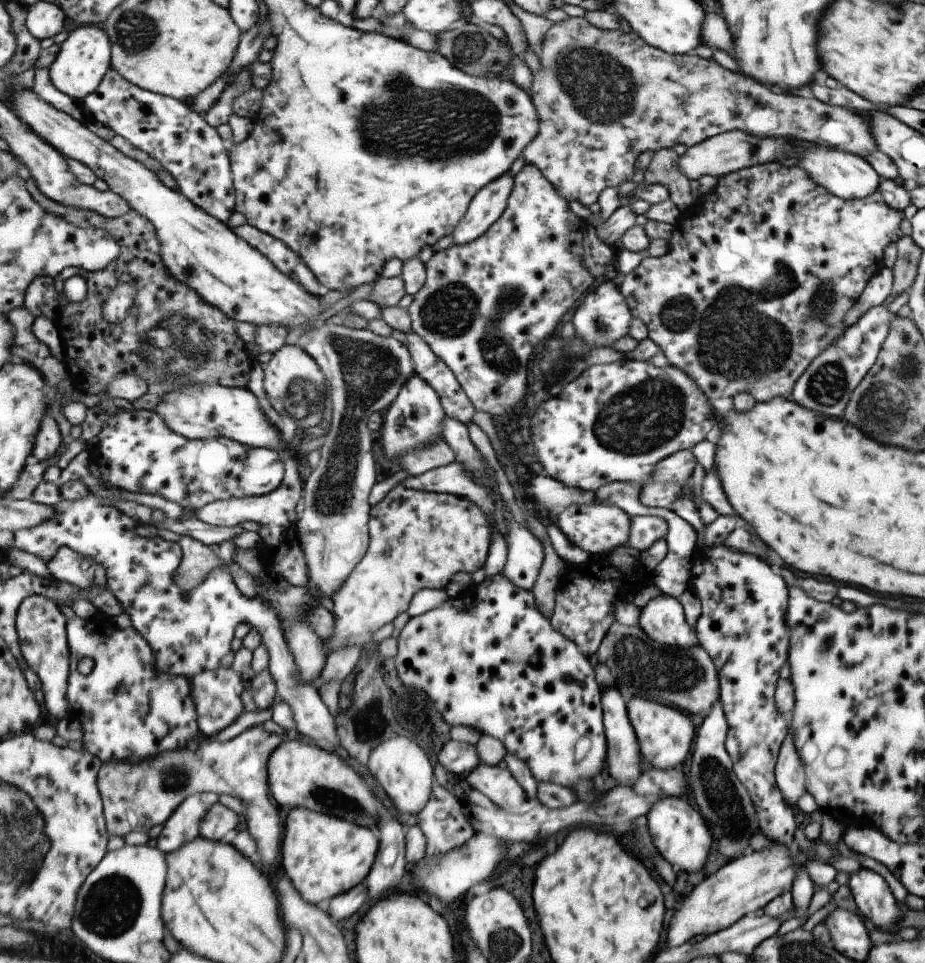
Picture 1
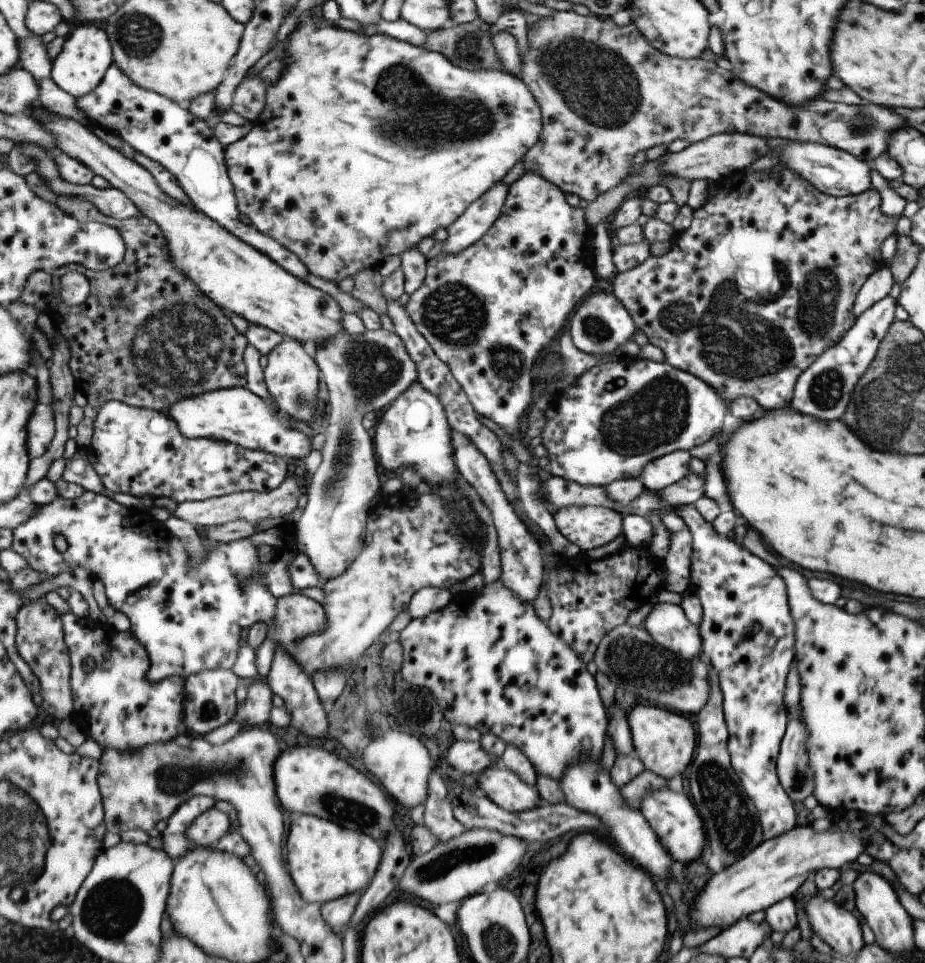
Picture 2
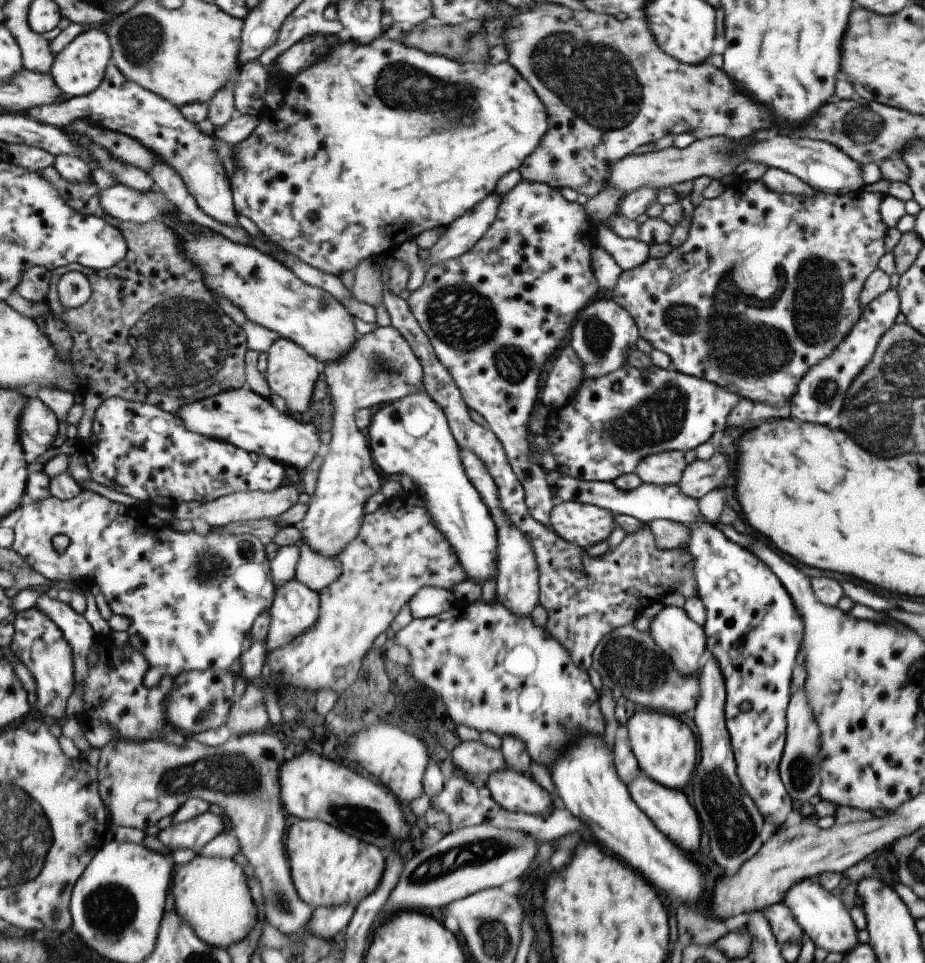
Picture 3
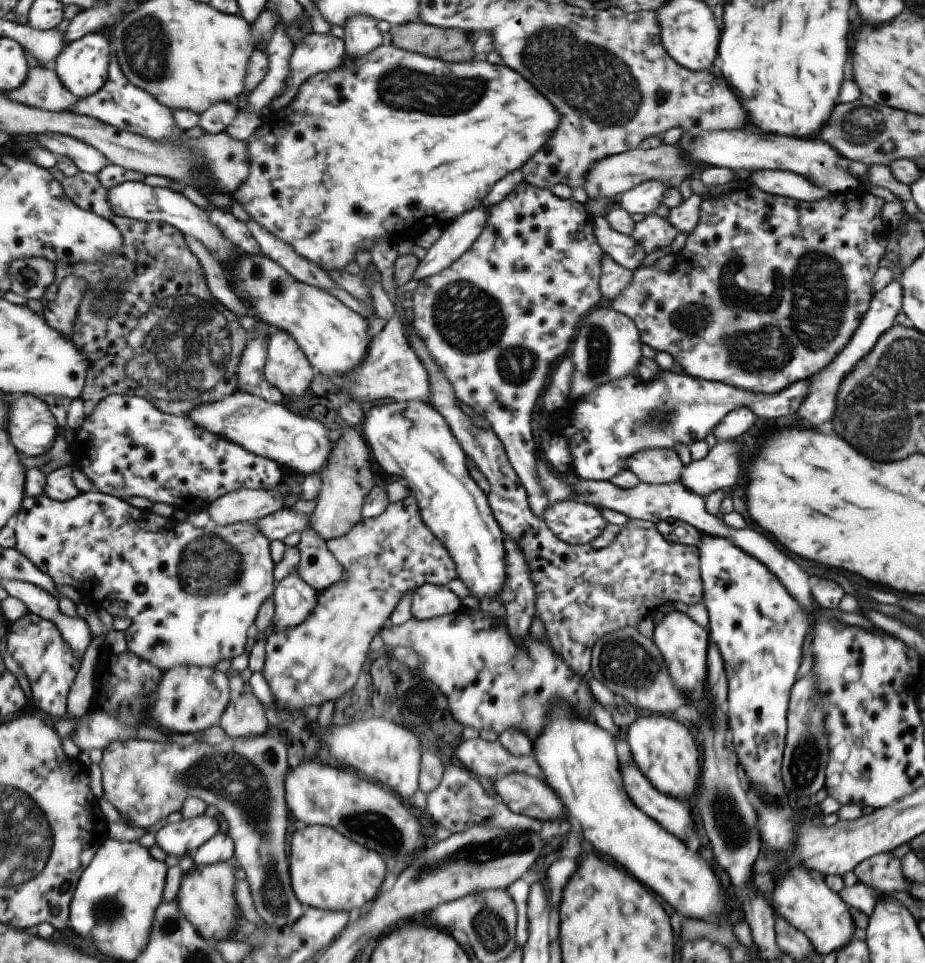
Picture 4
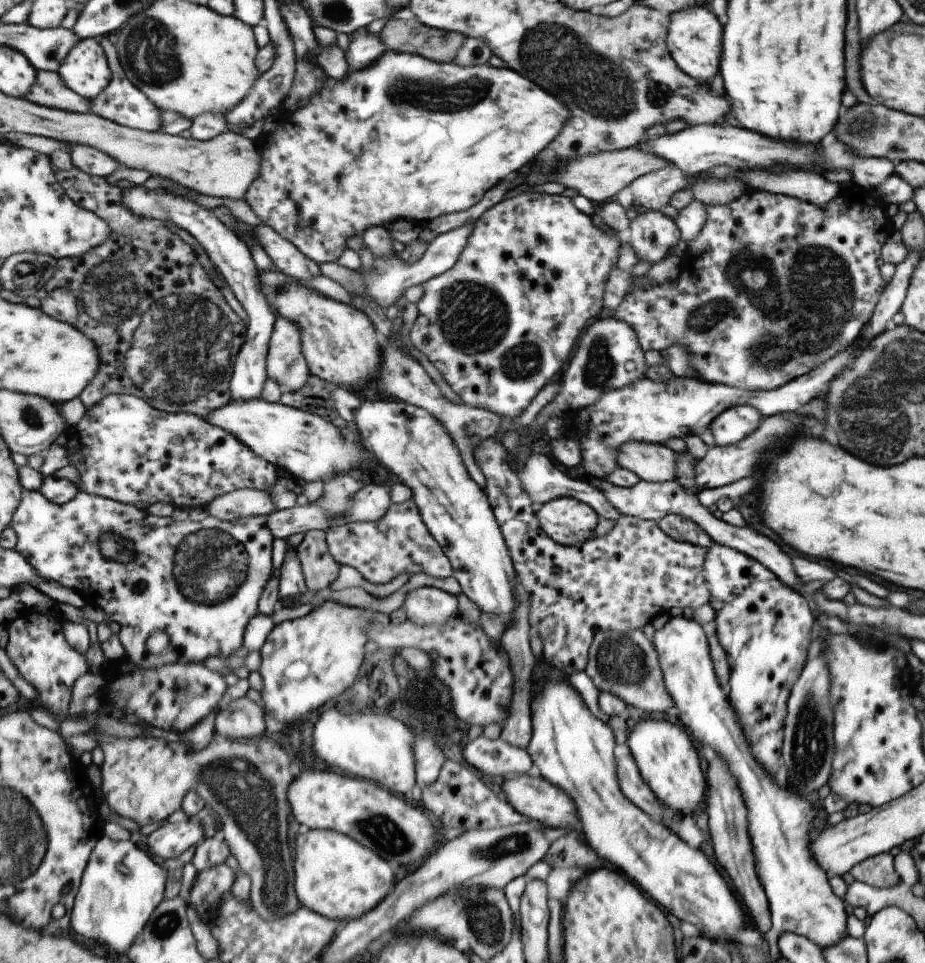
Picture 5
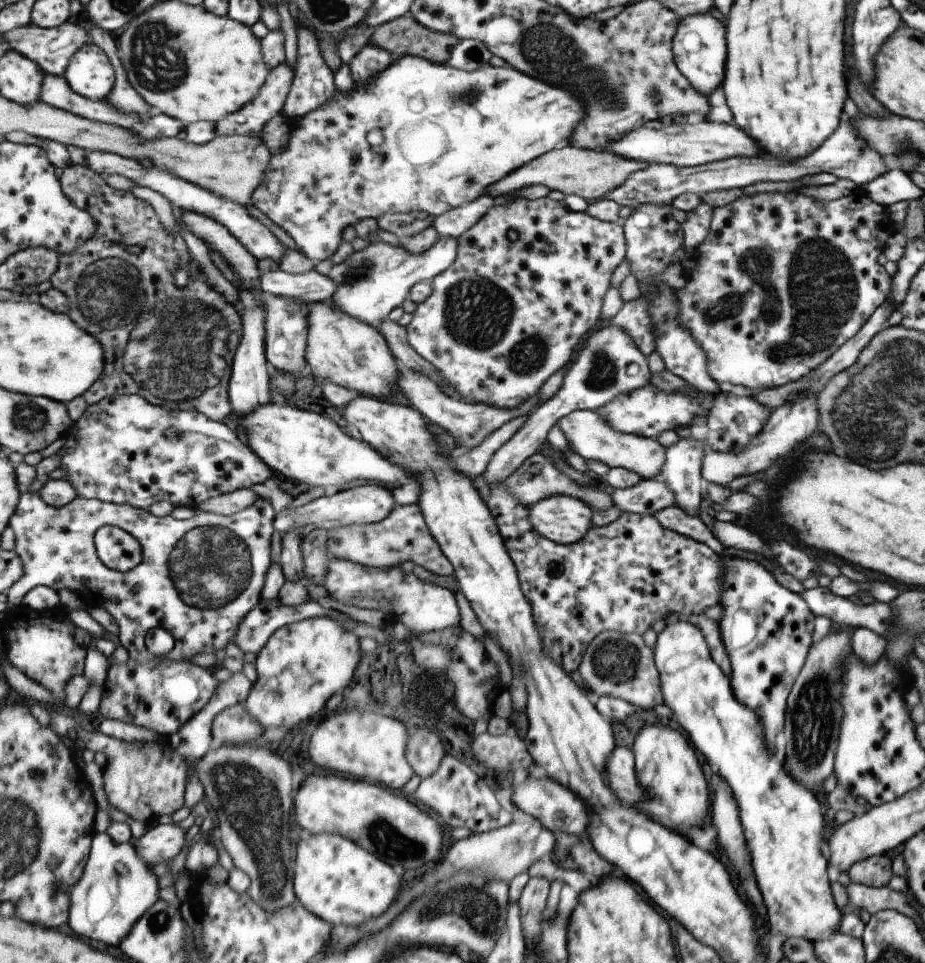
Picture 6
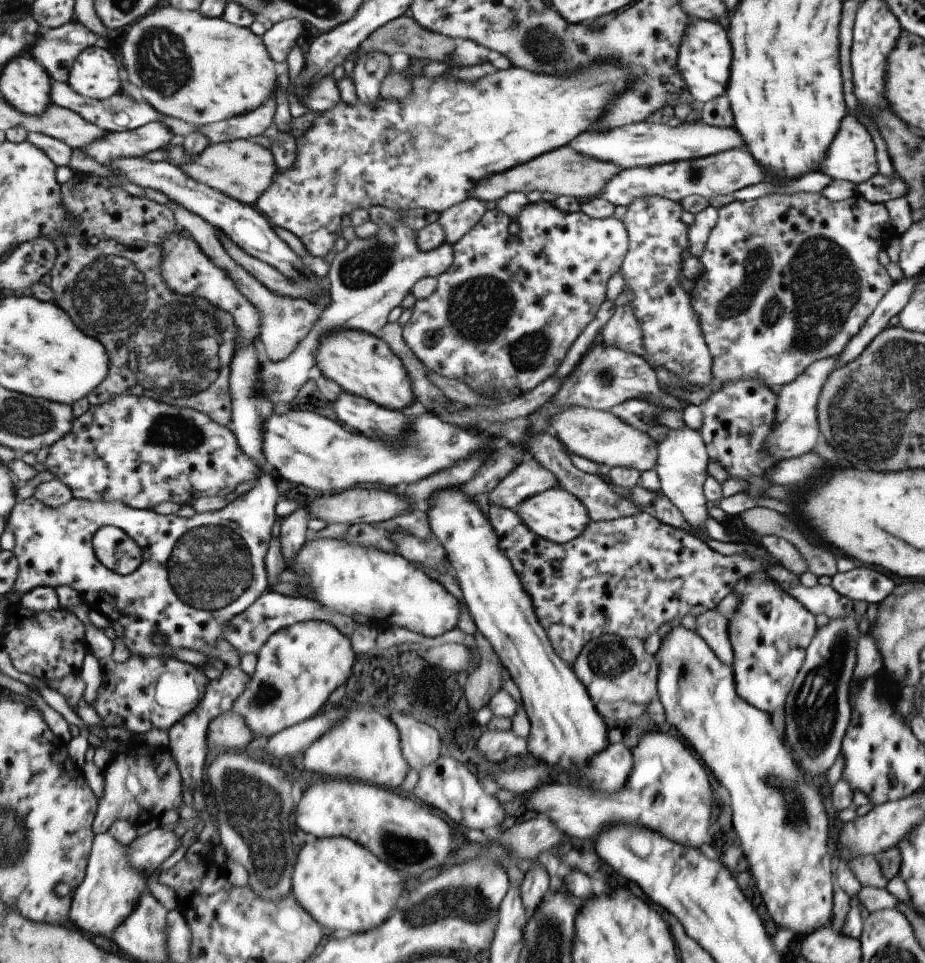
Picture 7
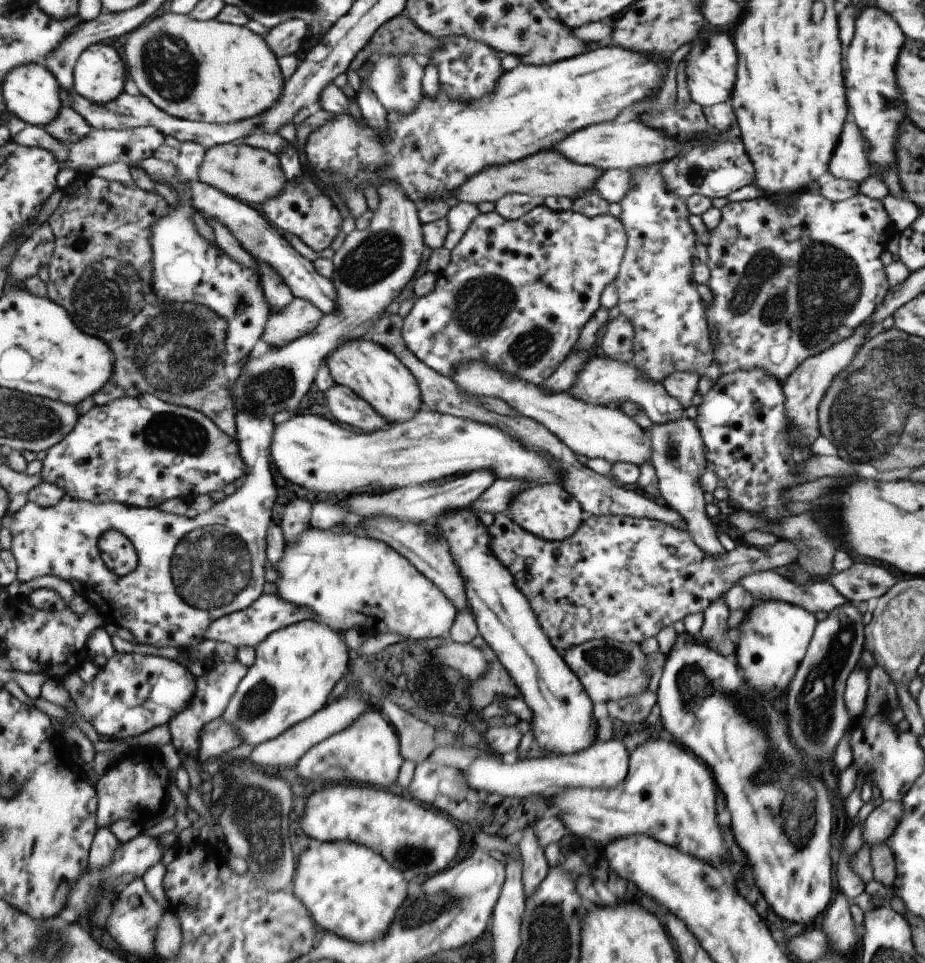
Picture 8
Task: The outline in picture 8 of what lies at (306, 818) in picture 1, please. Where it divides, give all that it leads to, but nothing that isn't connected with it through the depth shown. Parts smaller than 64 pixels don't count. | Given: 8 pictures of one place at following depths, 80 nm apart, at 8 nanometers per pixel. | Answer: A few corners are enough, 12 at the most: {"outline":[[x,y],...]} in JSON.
{"outline":[[372,848],[300,854],[295,896],[325,932],[383,938],[407,878]]}

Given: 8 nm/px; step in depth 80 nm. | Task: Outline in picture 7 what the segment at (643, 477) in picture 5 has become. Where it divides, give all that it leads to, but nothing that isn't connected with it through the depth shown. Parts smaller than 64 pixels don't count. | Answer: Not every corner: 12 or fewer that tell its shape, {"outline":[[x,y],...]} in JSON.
{"outline":[[572,407],[552,427],[569,452],[653,468],[656,442],[609,411]]}

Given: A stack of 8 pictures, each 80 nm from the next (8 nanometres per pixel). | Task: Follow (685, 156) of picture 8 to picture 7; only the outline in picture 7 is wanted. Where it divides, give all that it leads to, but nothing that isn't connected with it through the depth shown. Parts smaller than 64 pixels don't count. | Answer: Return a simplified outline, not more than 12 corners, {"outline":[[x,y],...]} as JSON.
{"outline":[[742,147],[620,170],[600,195],[708,199],[766,181]]}

